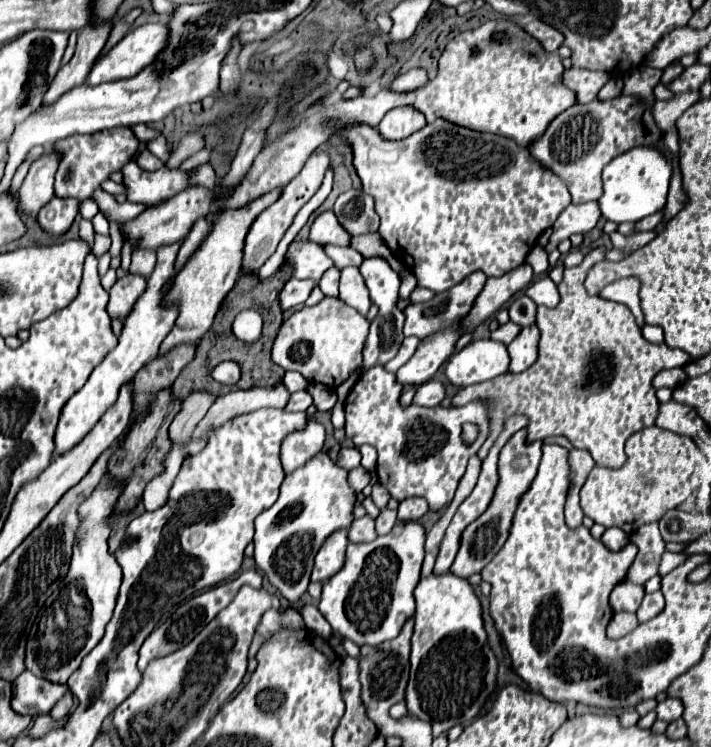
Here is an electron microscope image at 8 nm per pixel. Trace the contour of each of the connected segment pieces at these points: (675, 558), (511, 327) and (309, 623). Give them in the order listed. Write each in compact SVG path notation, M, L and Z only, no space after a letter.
M664 553L662 559L660 559L660 565L658 565L658 575L670 573L670 571L672 571L674 567L678 567L684 559L686 559L686 555L682 555L682 553Z
M508 321L506 325L500 325L496 331L492 331L492 339L494 339L494 341L500 341L500 343L504 343L504 345L508 345L518 333L520 333L520 325Z
M306 605L306 607L302 607L302 609L300 609L300 615L304 617L304 621L306 621L306 627L308 627L308 629L316 631L316 633L318 633L318 635L322 635L324 639L330 639L332 629L328 627L326 619L318 613L318 607L314 607L314 605Z

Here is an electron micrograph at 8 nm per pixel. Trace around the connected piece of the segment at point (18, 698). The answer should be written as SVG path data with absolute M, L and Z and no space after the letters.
M24 671L14 681L14 697L12 707L20 715L40 715L50 713L54 703L64 695L68 685L54 685L46 679L40 679L32 675L30 671Z

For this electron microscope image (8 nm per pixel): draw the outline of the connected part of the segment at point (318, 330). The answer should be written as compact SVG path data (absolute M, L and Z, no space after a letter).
M322 299L314 307L302 307L296 311L288 321L282 323L280 333L274 341L272 349L272 361L280 365L284 371L298 371L308 383L322 383L330 389L336 389L340 383L344 383L356 369L362 367L362 347L364 339L368 335L370 323L352 307L348 307L340 299Z

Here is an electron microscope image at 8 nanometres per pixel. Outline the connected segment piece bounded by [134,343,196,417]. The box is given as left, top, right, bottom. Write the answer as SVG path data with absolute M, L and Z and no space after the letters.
M182 343L170 349L166 355L158 355L152 361L148 361L140 373L134 377L134 405L136 405L136 417L144 413L144 407L148 407L148 399L158 389L170 387L178 373L192 361L196 347L192 343Z

